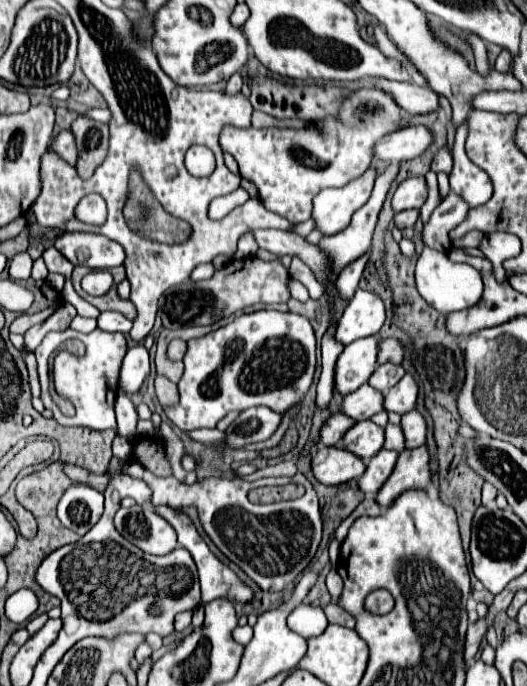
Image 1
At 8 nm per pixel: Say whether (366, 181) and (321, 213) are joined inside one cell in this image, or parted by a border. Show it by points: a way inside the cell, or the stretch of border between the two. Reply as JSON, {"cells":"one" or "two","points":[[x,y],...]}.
{"cells":"one","points":[[323,211]]}

